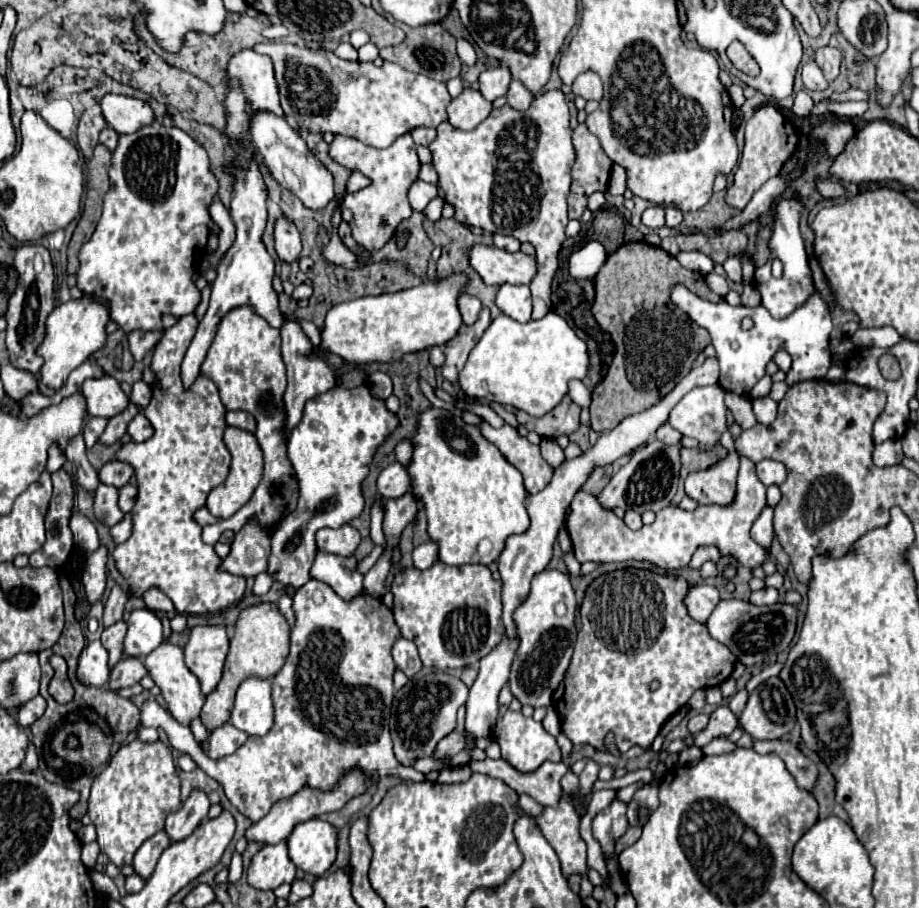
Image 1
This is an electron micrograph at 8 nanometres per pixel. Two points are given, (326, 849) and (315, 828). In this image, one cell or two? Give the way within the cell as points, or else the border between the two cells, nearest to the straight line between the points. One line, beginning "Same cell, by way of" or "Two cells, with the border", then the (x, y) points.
Same cell, by way of (314, 841)

